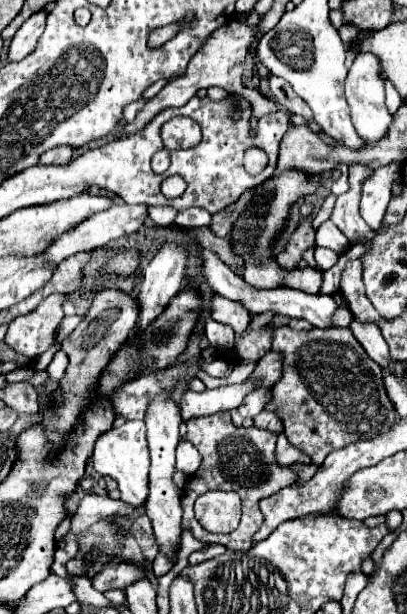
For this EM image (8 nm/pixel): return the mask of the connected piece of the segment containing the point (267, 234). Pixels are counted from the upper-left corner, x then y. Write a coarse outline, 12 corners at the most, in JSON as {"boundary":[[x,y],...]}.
{"boundary":[[308,174],[264,182],[230,238],[256,288],[320,294],[322,272],[282,270],[270,252]]}

